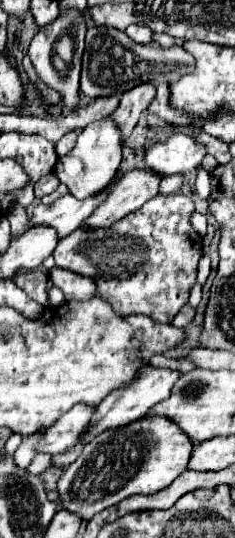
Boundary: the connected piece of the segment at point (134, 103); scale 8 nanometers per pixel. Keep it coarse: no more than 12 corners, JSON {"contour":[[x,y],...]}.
{"contour":[[150,83],[122,95],[118,109],[110,115],[128,141],[140,113],[156,97]]}

